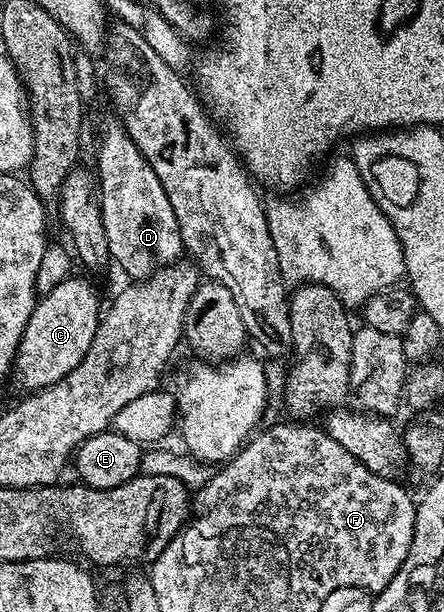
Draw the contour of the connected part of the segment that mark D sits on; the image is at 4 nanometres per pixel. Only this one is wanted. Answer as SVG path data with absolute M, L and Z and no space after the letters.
M108 114L99 124L99 153L95 156L95 166L99 170L97 195L99 209L103 211L105 238L109 238L111 260L119 263L131 278L146 278L158 269L176 263L185 252L181 230L177 226L177 214L173 214L169 197L165 195L157 174L153 174L153 166L149 166L149 162L145 162L145 154L133 146L133 138L129 138L122 122L114 114Z

